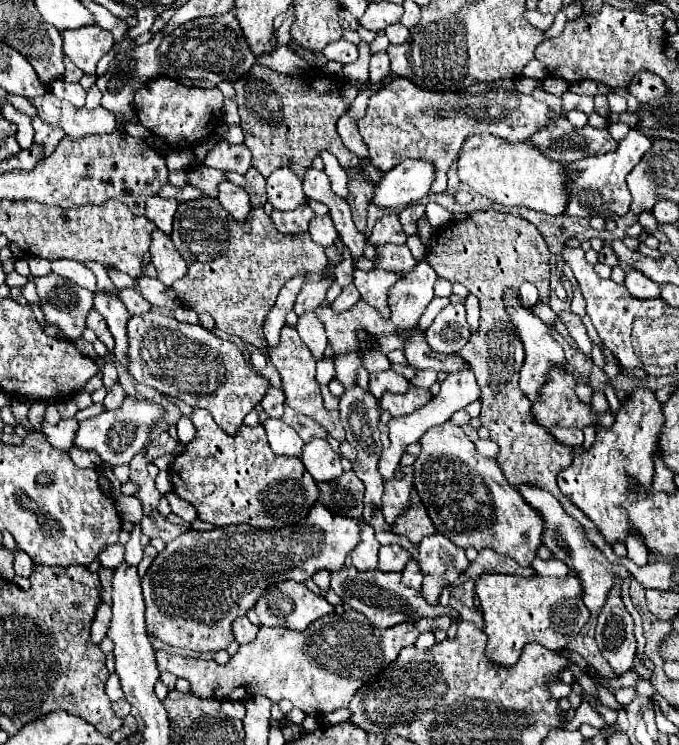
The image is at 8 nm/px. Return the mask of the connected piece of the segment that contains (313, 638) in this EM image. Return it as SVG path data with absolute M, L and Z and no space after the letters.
M352 609L348 613L330 613L308 625L306 631L294 631L286 627L260 627L256 641L242 645L226 665L216 665L214 659L194 659L166 651L156 651L156 663L160 672L188 679L190 693L194 697L218 701L248 701L254 699L254 695L264 695L272 703L288 699L306 715L318 717L340 707L348 707L352 697L362 687L362 681L378 675L378 669L390 665L398 657L402 647L414 645L420 633L448 627L448 617L437 617L420 619L416 623L402 623L378 631L370 627L370 621L362 613Z

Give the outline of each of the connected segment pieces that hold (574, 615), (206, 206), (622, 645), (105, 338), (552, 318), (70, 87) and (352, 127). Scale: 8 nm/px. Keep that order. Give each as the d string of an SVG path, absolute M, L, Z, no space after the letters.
M484 573L476 581L476 595L484 613L484 633L488 635L486 657L508 669L526 643L540 643L546 649L562 649L582 629L590 613L582 601L582 583L576 575L566 577L520 577L508 573Z
M212 197L180 203L178 213L174 217L174 229L170 239L176 245L176 251L182 255L182 259L188 263L186 277L176 281L172 287L178 295L178 301L184 307L194 309L196 313L210 313L216 323L216 329L222 329L230 335L238 335L240 339L258 349L266 349L262 327L284 283L302 271L320 273L328 263L324 249L318 249L318 245L310 241L308 233L292 237L278 233L264 209L252 209L246 221L234 221L234 217L226 215L222 205L218 205L218 201Z
M614 577L614 585L608 591L606 605L598 615L596 643L616 673L632 669L636 655L634 619L622 601L622 577Z
M92 307L90 313L88 313L86 327L92 329L92 331L96 333L96 337L98 337L98 339L108 347L108 351L114 349L114 339L112 339L112 333L110 333L108 325L106 325L106 319L104 319L104 317L94 309L94 307Z
M537 303L533 307L533 313L540 317L540 319L542 319L547 326L549 326L549 323L554 323L558 319L555 312L550 308L549 304L545 303Z
M60 83L56 93L58 93L60 99L66 99L66 101L70 101L76 107L84 107L86 91L78 83Z
M376 83L376 85L368 85L366 89L362 89L362 91L358 93L358 97L354 99L352 107L350 107L350 109L338 119L338 123L336 123L338 135L340 135L342 143L344 143L352 153L356 153L358 157L368 157L368 149L366 149L366 145L364 145L364 141L362 141L358 129L356 129L356 119L364 115L370 97L372 97L374 93L378 93L382 87L384 87L384 83Z

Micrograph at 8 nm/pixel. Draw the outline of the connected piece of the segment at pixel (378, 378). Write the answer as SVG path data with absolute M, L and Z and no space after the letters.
M392 369L388 371L378 371L378 373L370 373L370 393L380 399L384 391L390 391L390 393L406 393L408 389L408 381L394 373Z

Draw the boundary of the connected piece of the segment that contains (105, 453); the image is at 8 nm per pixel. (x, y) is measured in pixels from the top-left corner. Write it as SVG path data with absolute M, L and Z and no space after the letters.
M126 397L120 409L104 411L98 417L82 421L74 443L82 449L96 451L102 457L102 461L106 461L106 463L124 465L124 463L130 463L136 453L142 451L142 447L148 443L150 433L164 419L164 415L166 415L166 411L162 405L156 405L156 403L146 401L146 399Z

